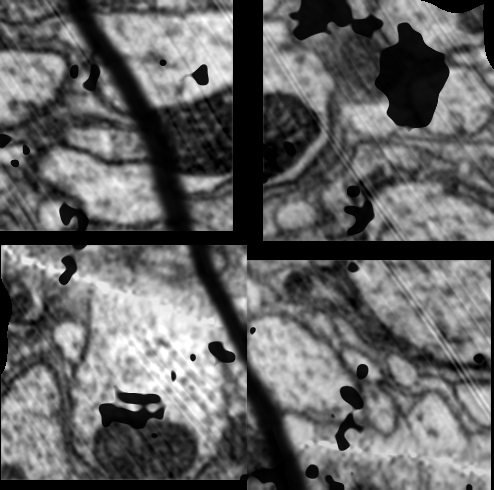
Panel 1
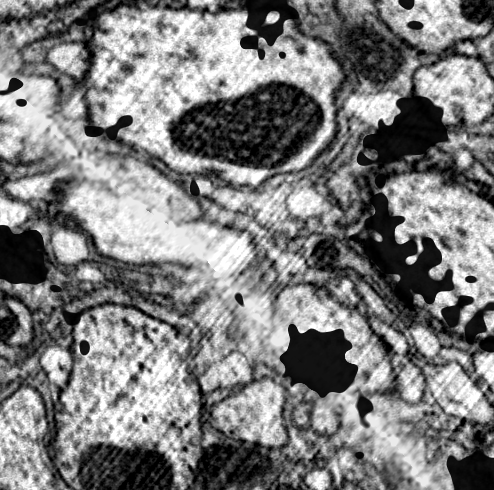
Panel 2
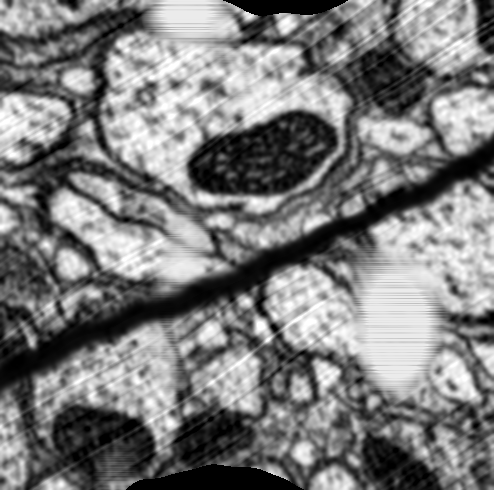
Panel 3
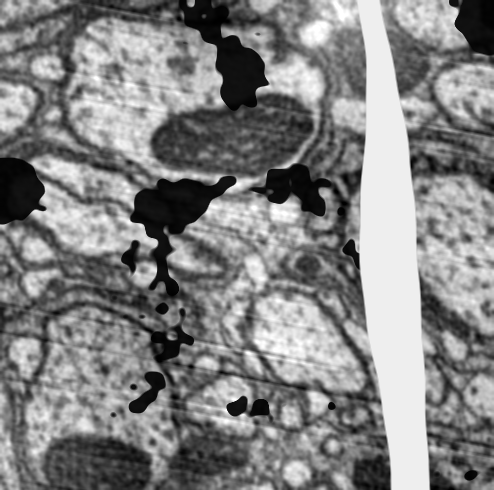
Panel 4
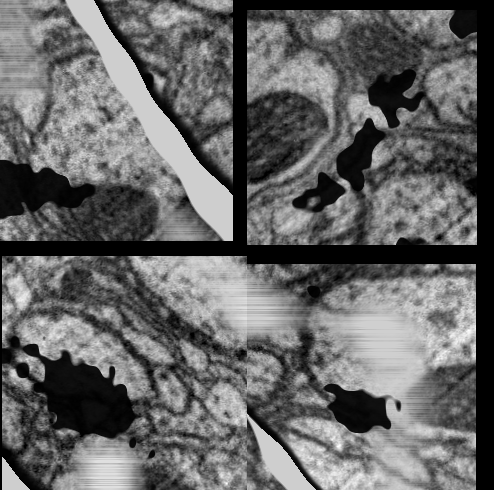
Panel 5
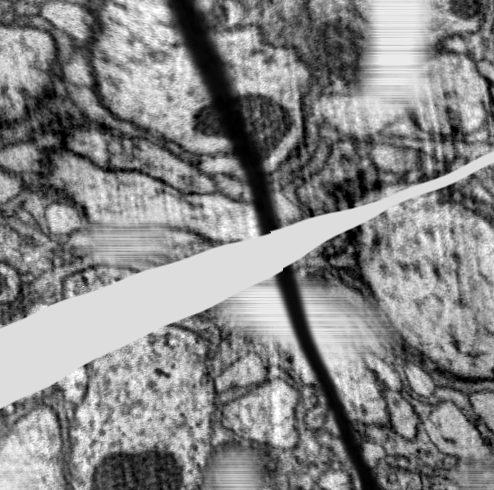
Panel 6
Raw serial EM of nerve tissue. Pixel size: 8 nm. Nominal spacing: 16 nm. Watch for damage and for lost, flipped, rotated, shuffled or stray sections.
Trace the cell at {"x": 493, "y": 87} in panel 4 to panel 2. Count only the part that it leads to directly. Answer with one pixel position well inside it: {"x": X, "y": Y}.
{"x": 458, "y": 91}

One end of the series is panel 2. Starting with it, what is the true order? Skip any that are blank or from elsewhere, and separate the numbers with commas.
2, 6, 1, 3, 5, 4

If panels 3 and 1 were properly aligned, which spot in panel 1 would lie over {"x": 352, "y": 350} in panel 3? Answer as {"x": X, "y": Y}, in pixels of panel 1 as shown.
{"x": 329, "y": 404}

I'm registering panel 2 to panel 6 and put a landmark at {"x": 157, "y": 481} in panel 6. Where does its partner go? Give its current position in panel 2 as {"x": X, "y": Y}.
{"x": 147, "y": 479}

